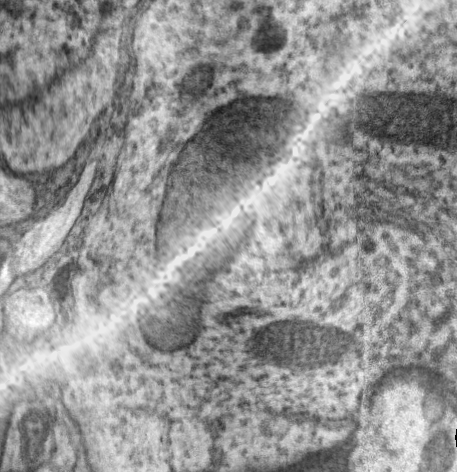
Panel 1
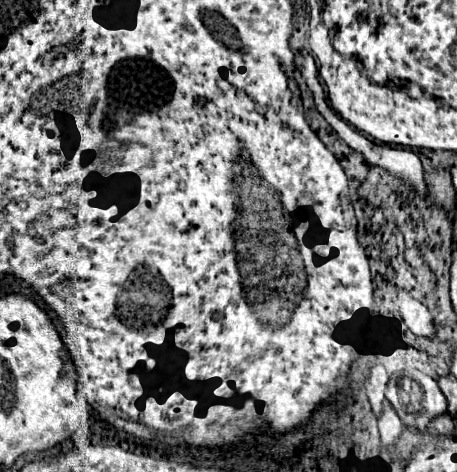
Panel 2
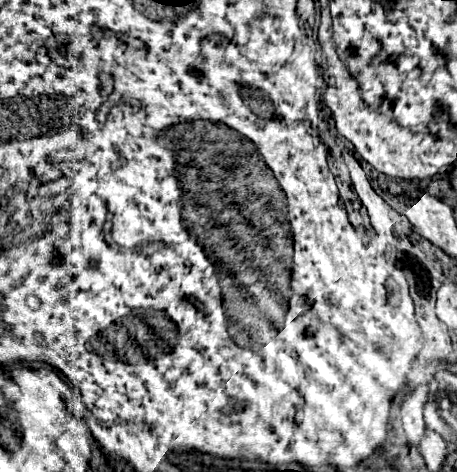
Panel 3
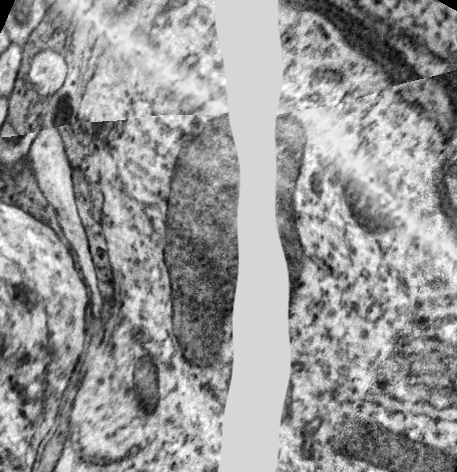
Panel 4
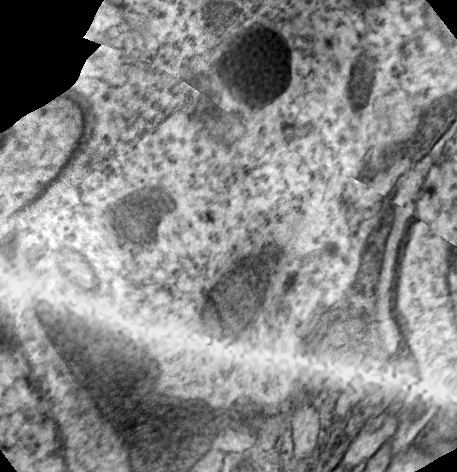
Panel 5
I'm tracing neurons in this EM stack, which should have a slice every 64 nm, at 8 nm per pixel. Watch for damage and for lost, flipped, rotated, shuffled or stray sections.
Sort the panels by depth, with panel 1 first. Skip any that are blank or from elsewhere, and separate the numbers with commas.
1, 3, 4, 2, 5

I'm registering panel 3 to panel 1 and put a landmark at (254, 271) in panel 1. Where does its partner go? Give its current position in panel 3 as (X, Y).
(184, 256)

